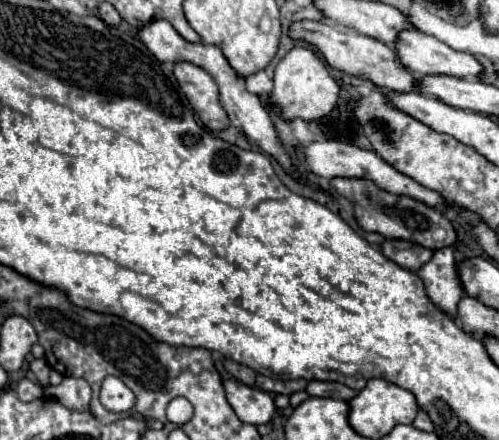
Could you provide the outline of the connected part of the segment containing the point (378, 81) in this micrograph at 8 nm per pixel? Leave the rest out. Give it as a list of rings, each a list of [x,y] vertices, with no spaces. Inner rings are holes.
[[[298,21],[298,23],[292,23],[290,31],[288,31],[288,37],[290,39],[302,39],[306,43],[310,43],[314,49],[318,49],[326,63],[332,67],[332,69],[338,69],[346,75],[354,75],[358,79],[368,79],[372,81],[378,89],[388,89],[388,91],[410,91],[412,85],[414,85],[414,77],[408,73],[406,67],[402,67],[398,61],[396,61],[396,53],[392,47],[376,41],[376,39],[370,39],[366,35],[360,35],[352,29],[346,29],[346,27],[340,27],[340,25],[334,25],[334,23],[328,23],[328,21]]]

